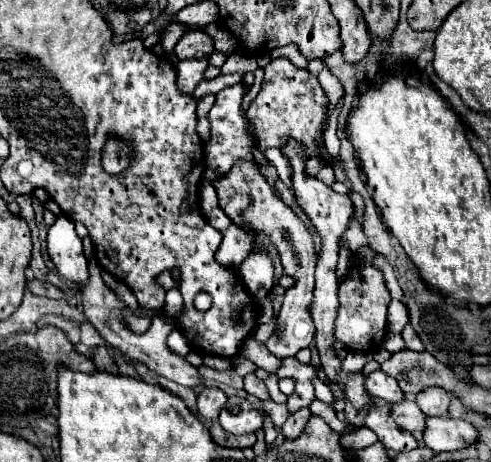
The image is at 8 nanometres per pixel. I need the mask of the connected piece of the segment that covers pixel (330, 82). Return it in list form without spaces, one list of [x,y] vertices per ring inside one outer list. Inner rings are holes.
[[[323,66],[323,68],[321,68],[321,72],[319,72],[319,82],[321,82],[321,86],[325,88],[325,92],[327,92],[327,96],[329,96],[329,114],[331,114],[333,108],[337,106],[339,98],[343,96],[343,84],[341,84],[341,80],[329,70],[329,66]]]

